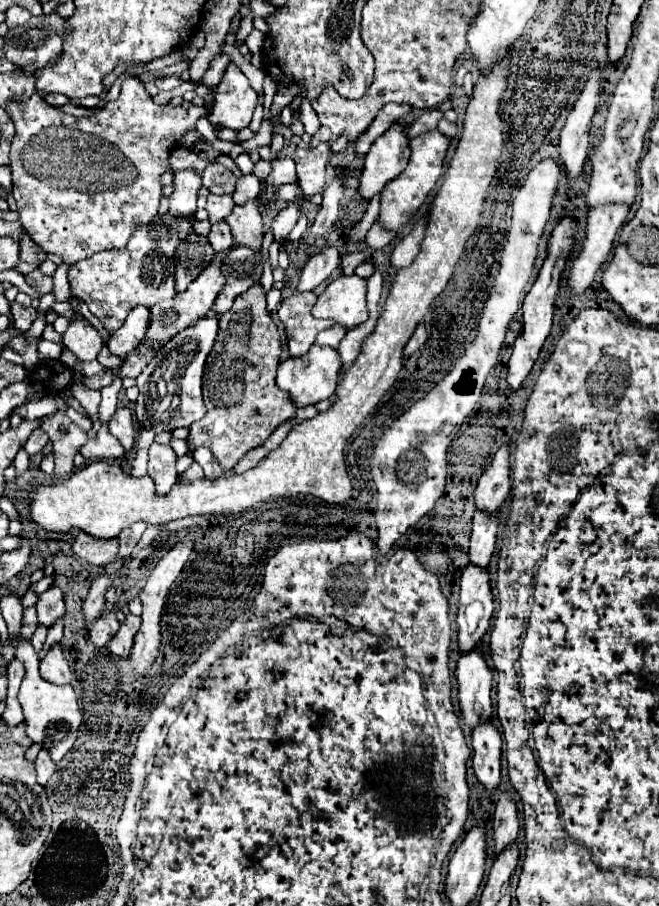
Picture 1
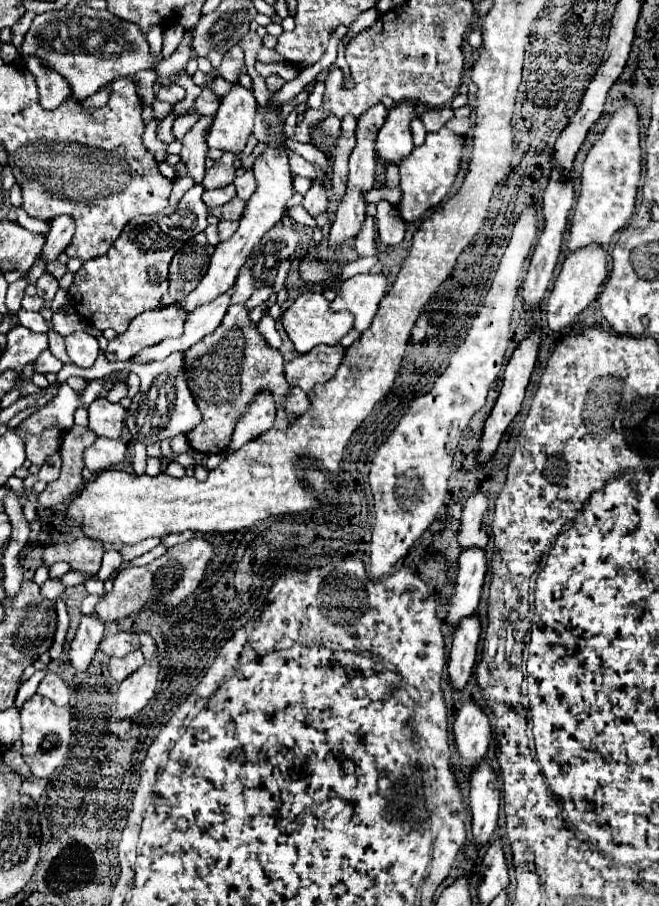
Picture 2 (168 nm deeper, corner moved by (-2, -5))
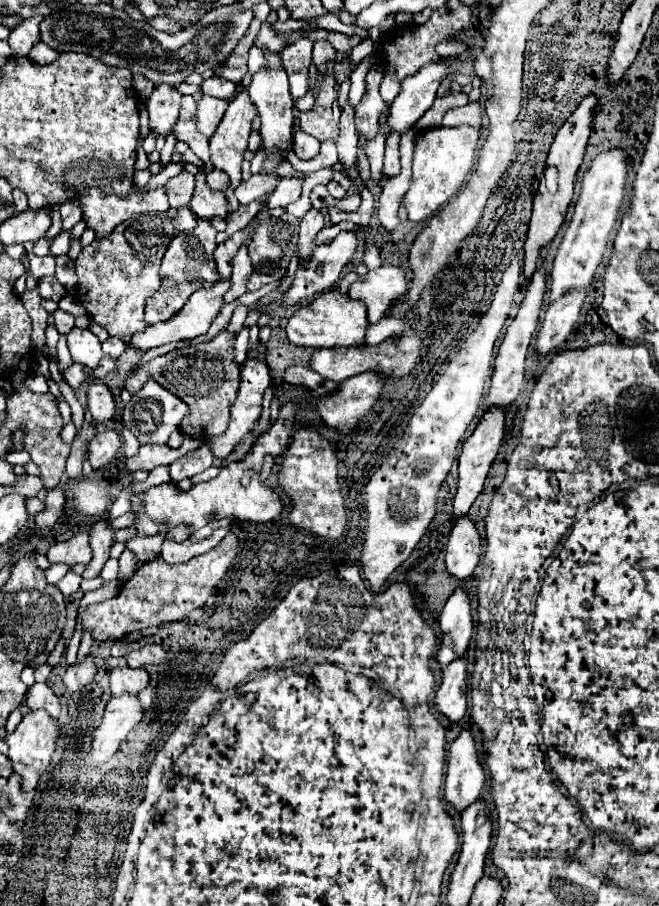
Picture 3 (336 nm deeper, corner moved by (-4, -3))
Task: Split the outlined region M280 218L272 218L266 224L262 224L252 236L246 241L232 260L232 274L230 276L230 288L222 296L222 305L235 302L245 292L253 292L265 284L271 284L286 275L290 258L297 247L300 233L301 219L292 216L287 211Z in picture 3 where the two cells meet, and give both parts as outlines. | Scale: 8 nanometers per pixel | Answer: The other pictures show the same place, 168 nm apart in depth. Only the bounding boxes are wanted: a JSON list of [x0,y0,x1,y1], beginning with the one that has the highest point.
[[247,211,301,292],[222,241,253,305]]

